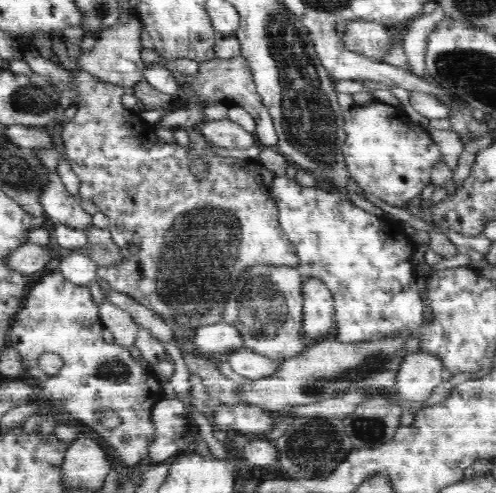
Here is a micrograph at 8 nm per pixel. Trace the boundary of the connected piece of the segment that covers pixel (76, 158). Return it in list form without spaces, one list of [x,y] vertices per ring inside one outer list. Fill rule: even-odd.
[[[32,46],[26,49],[24,60],[32,71],[45,77],[58,92],[67,92],[72,98],[78,92],[78,111],[72,121],[64,125],[62,141],[66,160],[80,182],[79,197],[92,201],[108,217],[108,232],[114,244],[123,250],[122,253],[132,243],[141,248],[129,264],[98,267],[97,277],[107,281],[112,290],[128,294],[140,305],[159,313],[166,322],[175,321],[181,328],[197,330],[222,321],[220,315],[224,313],[226,299],[248,267],[287,265],[300,268],[300,258],[280,226],[279,211],[271,196],[277,176],[266,170],[258,160],[215,155],[211,151],[214,144],[200,129],[189,131],[191,145],[188,147],[168,144],[156,136],[154,126],[146,125],[138,113],[123,107],[122,96],[126,89],[122,86],[98,80],[84,70],[66,70],[55,59],[40,56]],[[192,150],[209,163],[207,179],[196,180],[190,172],[188,153]]]

